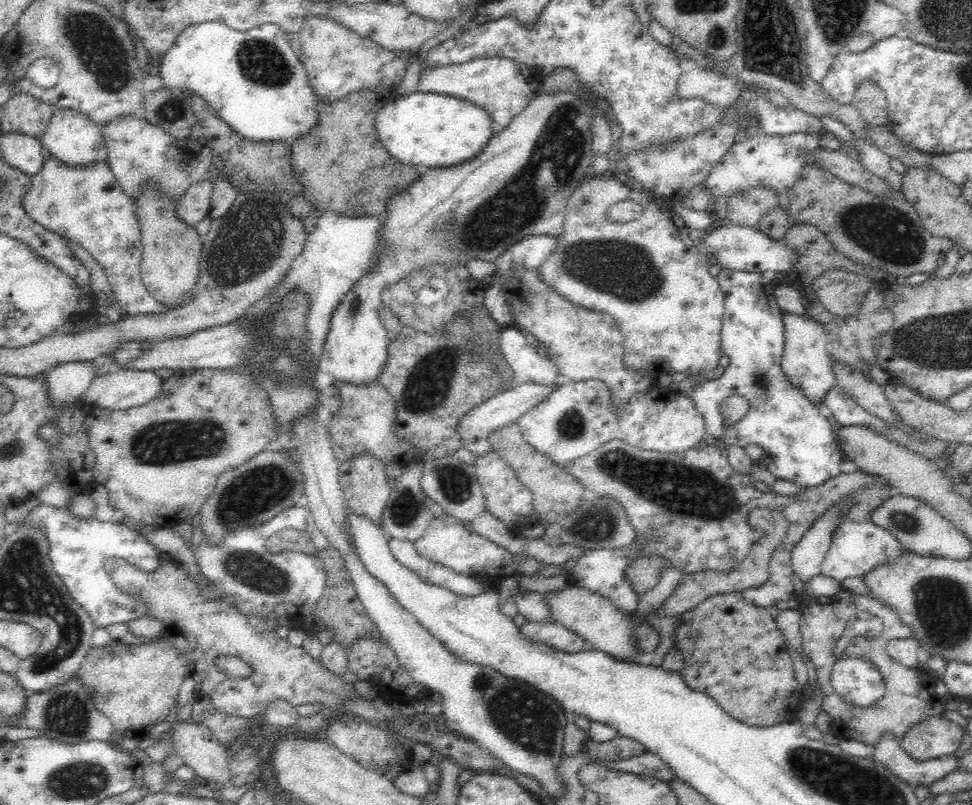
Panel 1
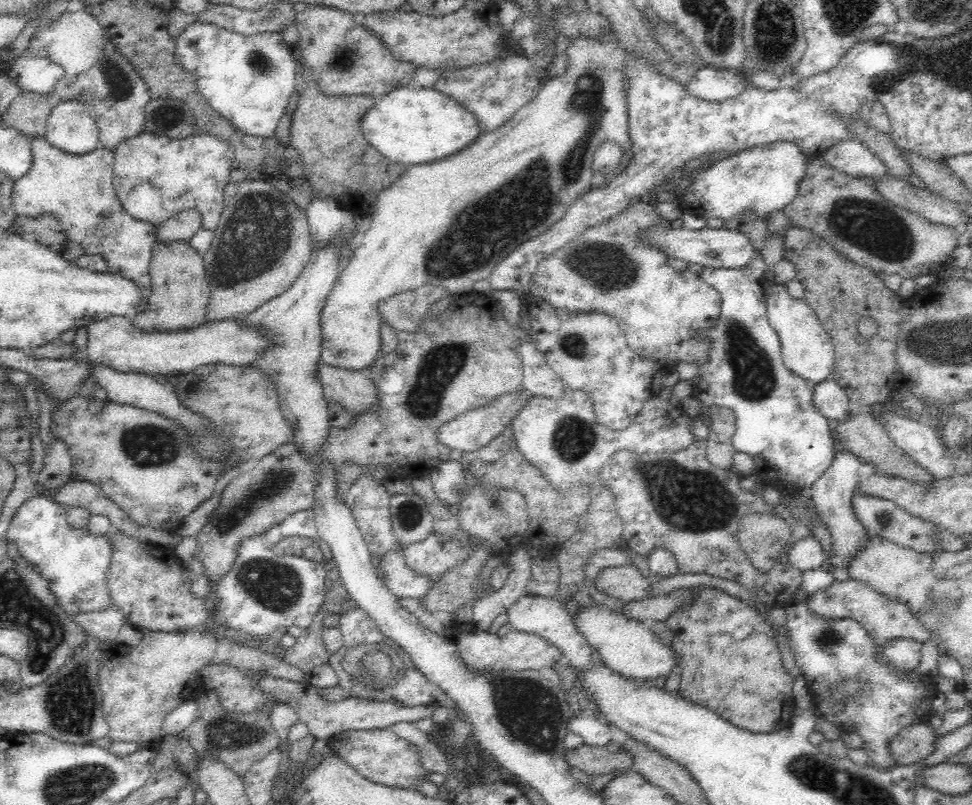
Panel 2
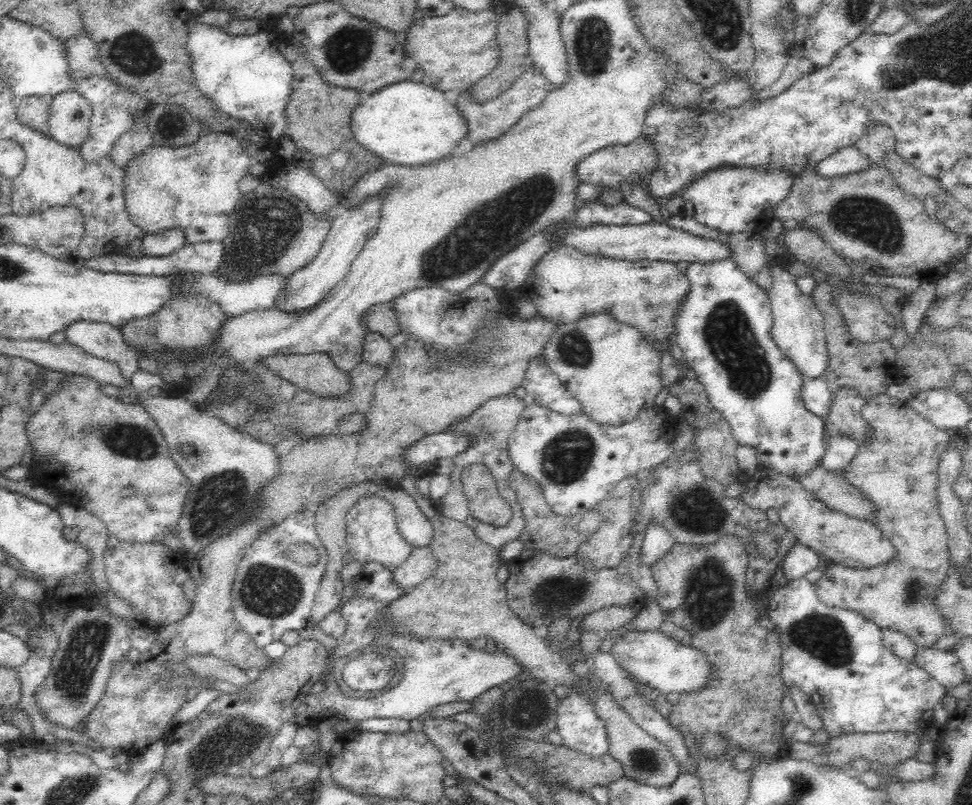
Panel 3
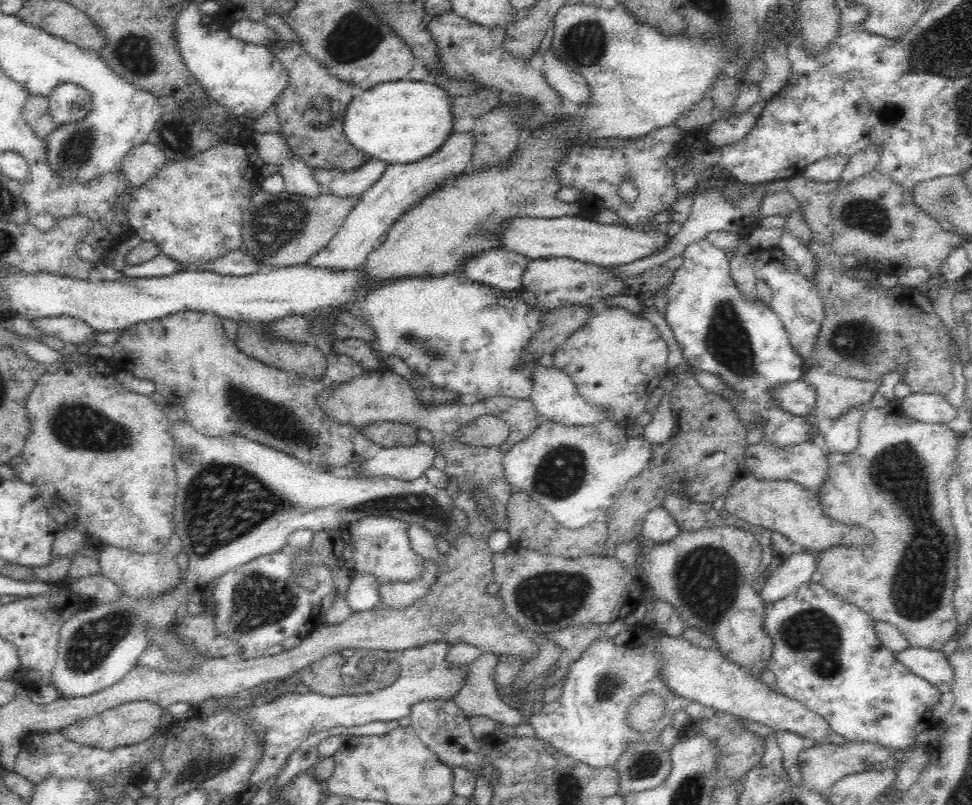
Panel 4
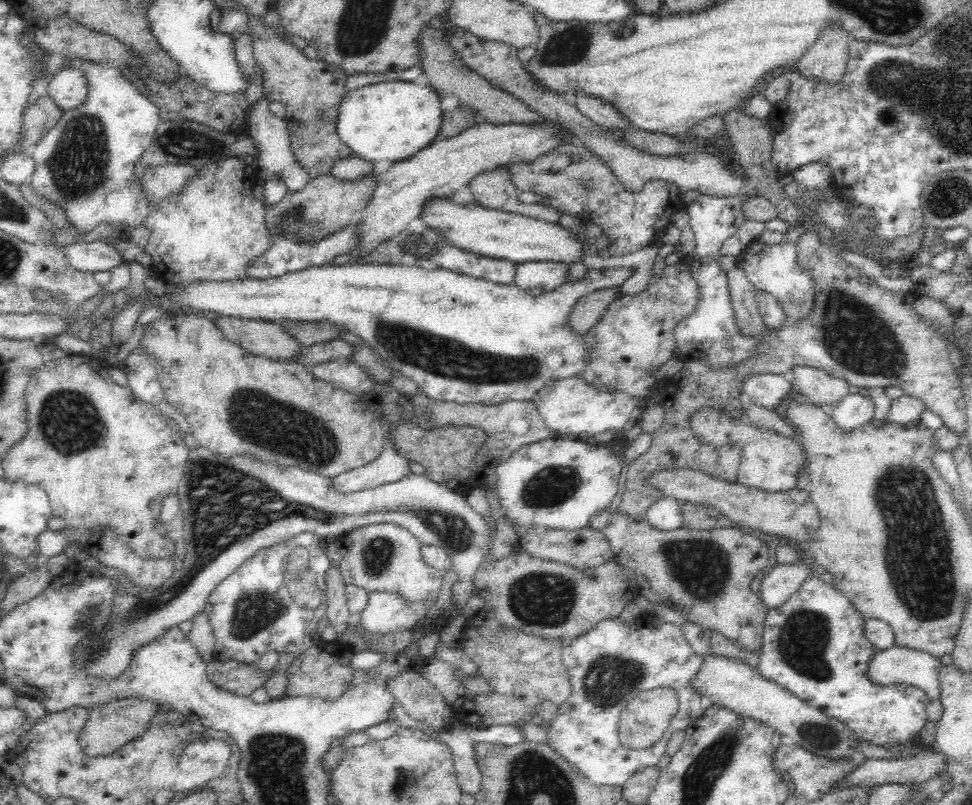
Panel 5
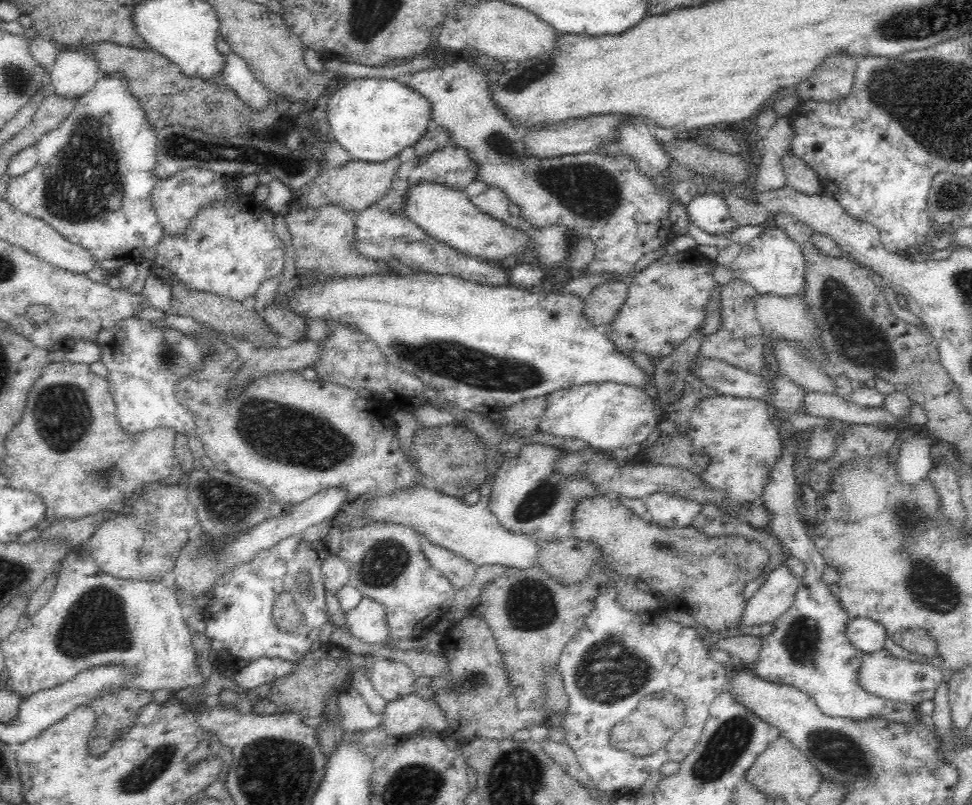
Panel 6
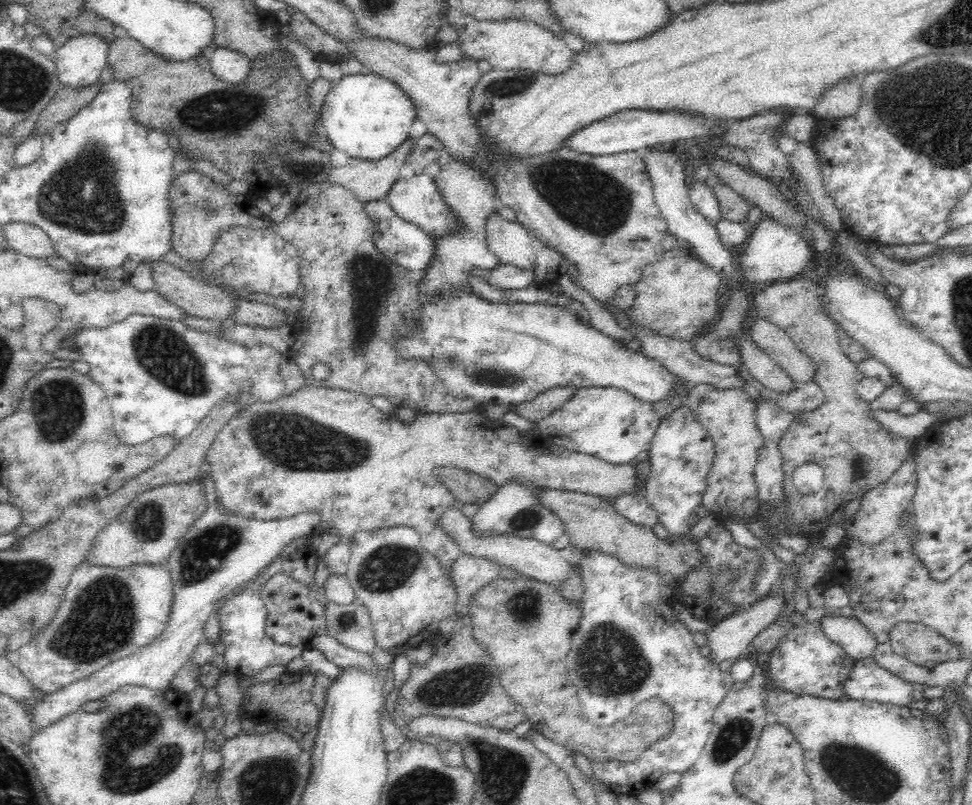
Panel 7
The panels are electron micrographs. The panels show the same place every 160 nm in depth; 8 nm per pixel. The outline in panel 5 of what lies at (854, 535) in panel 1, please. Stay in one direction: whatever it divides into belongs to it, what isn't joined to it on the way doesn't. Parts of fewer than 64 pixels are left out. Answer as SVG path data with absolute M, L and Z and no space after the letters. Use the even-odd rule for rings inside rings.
M848 393L837 403L830 415L844 432L850 432L872 421L874 409L870 395Z

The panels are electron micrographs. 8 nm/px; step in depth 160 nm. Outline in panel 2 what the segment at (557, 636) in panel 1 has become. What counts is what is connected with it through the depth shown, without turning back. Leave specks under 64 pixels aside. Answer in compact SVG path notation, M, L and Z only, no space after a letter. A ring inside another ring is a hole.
M403 598L399 599L398 604L410 612L426 629L436 633L442 639L456 643L456 651L462 657L462 663L466 665L466 669L470 669L470 671L483 673L484 671L539 670L542 667L552 667L554 662L561 661L560 650L536 634L528 634L510 628L501 633L489 634L474 628L471 624L457 623L456 625L453 621L434 616L422 607L419 599Z

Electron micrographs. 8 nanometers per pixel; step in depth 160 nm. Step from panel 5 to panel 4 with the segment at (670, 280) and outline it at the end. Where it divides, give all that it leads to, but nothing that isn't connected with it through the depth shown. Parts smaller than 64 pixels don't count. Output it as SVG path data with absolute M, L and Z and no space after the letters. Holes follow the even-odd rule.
M600 307L589 316L584 327L570 335L555 350L551 363L570 376L586 402L609 408L612 421L632 421L638 414L645 412L647 397L659 386L666 384L671 376L668 355L668 343L656 326L642 314L637 315L624 307Z

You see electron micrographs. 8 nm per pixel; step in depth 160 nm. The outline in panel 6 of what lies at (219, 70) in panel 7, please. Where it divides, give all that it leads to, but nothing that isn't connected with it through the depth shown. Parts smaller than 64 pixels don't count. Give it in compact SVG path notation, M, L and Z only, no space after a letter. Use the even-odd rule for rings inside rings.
M230 51L225 55L225 66L219 74L222 82L253 110L262 110L268 104L271 91L253 75L246 62L234 52Z

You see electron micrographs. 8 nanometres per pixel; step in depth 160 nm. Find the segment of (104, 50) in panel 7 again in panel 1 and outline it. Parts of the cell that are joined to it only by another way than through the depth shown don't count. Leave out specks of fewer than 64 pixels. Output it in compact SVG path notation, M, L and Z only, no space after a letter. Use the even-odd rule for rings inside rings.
M72 108L53 111L46 133L40 138L54 158L70 166L86 166L98 160L107 160L102 130L83 112Z

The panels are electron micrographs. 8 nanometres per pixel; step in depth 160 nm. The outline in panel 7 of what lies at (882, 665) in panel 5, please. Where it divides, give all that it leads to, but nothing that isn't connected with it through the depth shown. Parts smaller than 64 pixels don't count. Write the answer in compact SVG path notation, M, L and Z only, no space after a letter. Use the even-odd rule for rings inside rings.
M872 657L859 659L846 676L843 698L876 701L894 706L907 706L910 700L922 700L926 685L907 683L880 667Z

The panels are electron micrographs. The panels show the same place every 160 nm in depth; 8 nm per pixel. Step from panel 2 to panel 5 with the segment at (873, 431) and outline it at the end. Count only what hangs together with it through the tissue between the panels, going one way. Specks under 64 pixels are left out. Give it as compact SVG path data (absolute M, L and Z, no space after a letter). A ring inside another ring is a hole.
M798 365L792 367L792 372L794 380L791 383L795 394L812 404L839 403L850 392L850 386L844 379L830 376L822 369Z

